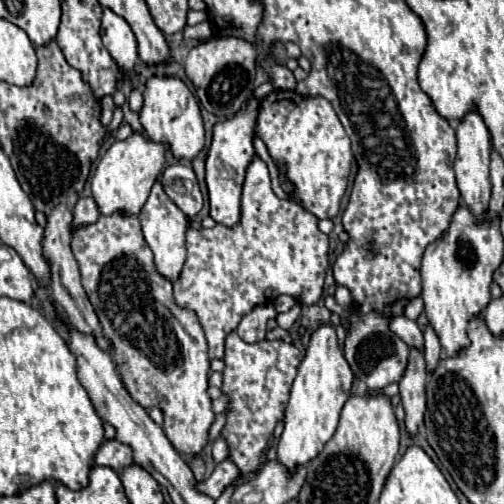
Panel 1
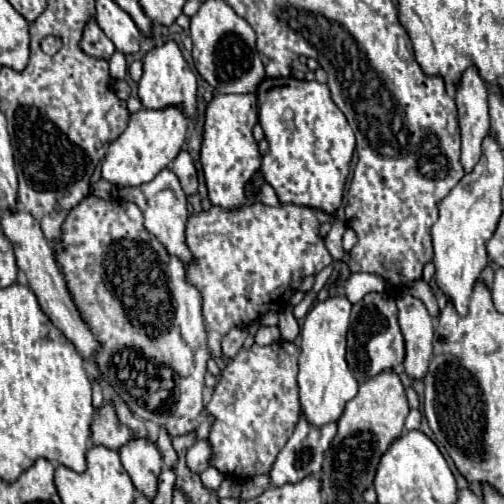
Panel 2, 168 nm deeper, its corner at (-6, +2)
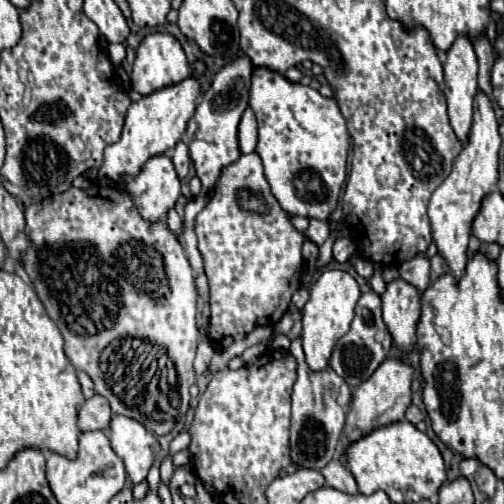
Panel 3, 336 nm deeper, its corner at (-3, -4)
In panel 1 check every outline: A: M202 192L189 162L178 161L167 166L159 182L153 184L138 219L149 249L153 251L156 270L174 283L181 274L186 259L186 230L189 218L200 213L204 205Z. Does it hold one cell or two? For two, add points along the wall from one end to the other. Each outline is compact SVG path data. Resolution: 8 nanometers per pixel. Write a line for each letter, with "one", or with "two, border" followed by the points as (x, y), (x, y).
A: two, border (159, 181), (164, 193), (189, 217)

